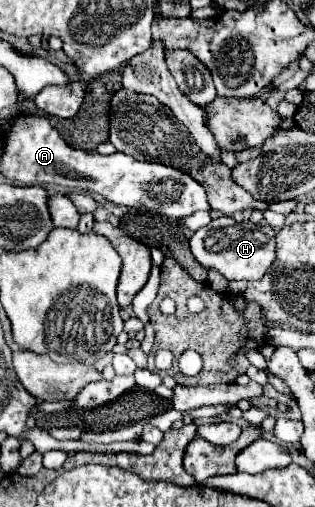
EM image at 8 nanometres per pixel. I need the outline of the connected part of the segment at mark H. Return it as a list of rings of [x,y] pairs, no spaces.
[[[218,216],[208,226],[194,232],[190,248],[204,268],[216,268],[228,280],[260,280],[276,256],[276,230],[268,224],[236,222],[232,216]]]

